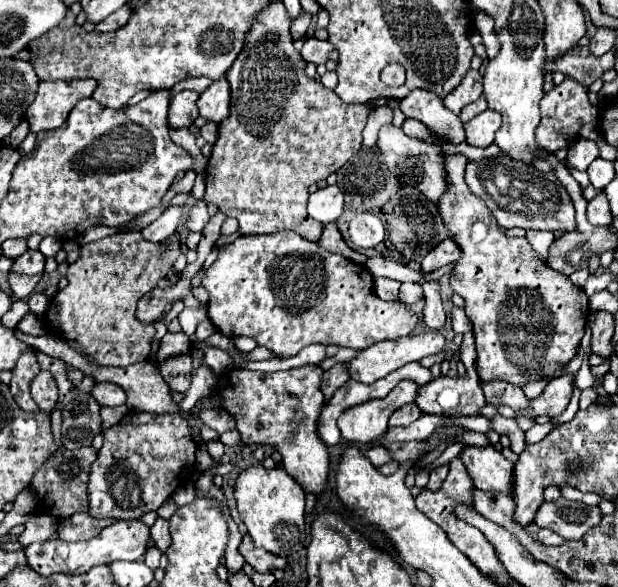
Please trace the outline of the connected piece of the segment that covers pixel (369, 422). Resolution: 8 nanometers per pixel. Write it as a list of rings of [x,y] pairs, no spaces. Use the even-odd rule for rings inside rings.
[[[400,381],[392,393],[388,393],[384,399],[366,401],[362,405],[356,405],[354,409],[348,409],[338,419],[338,429],[342,437],[350,443],[366,445],[382,437],[388,429],[388,417],[406,403],[412,403],[416,399],[418,385],[414,381]]]

